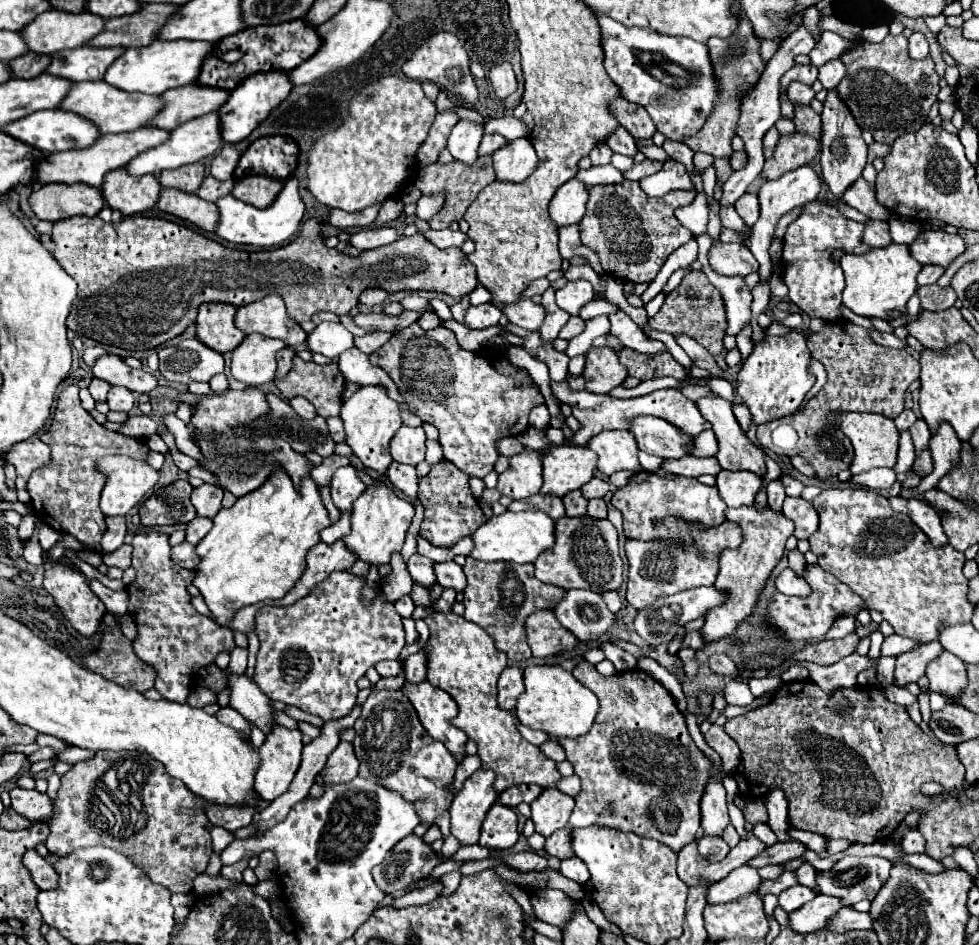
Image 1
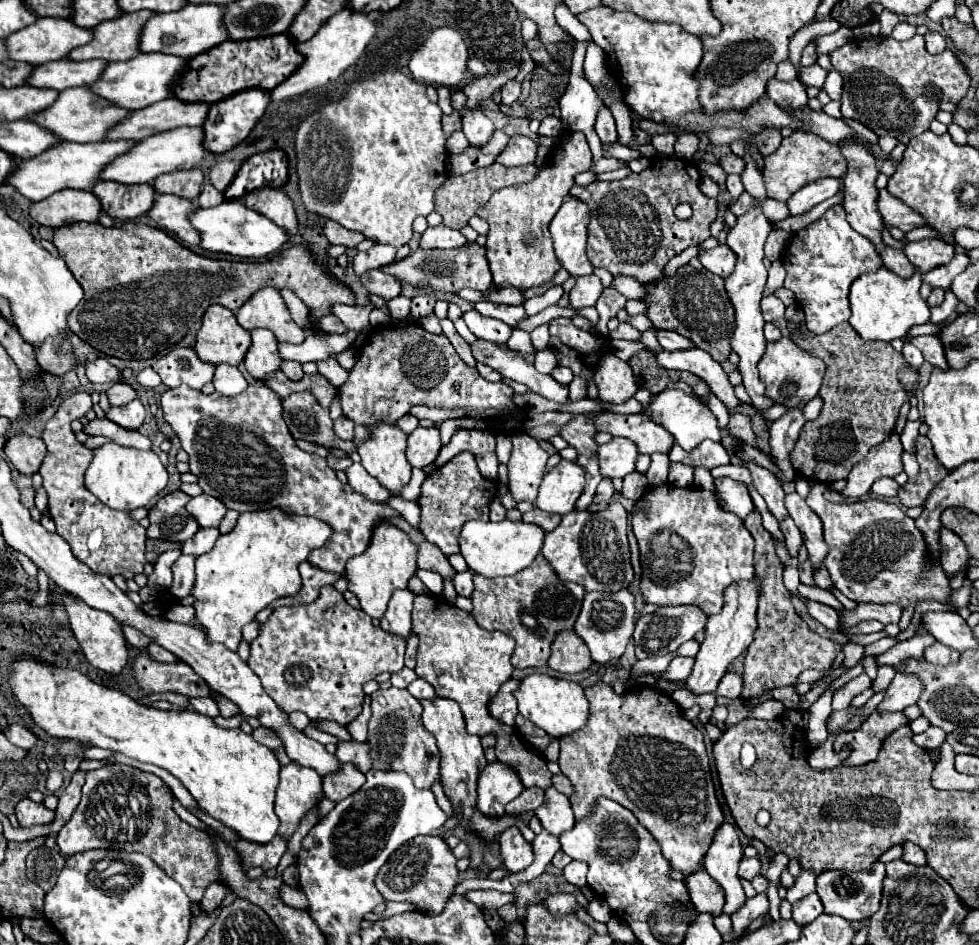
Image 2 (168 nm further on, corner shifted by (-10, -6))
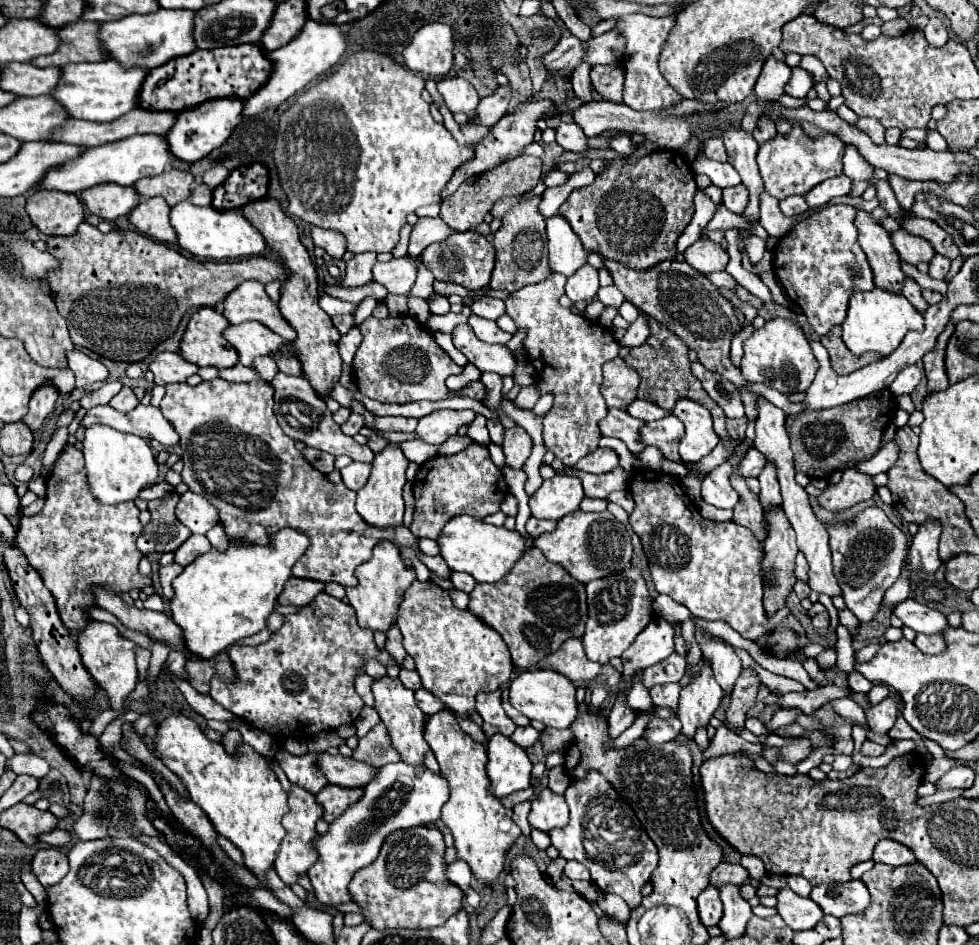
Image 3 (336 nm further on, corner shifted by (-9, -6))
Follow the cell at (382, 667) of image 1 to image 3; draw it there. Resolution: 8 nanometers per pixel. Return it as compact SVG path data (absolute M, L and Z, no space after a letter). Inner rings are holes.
M400 668L400 682L406 686L406 688L410 688L410 690L418 690L418 688L422 688L422 684L420 684L420 676L418 676L418 672L416 670L406 670L406 668Z

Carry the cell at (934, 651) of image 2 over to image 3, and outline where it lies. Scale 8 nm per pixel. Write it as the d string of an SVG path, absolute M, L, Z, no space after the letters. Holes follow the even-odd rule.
M916 634L914 644L924 652L924 654L940 654L946 644L942 634Z

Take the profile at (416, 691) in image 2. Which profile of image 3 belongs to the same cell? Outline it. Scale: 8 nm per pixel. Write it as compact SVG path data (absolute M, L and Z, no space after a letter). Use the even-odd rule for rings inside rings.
M426 688L416 690L416 692L414 692L414 698L416 698L416 702L418 702L418 708L420 708L424 714L428 714L428 716L432 716L434 712L438 712L438 710L444 708L442 702L438 702L438 698L434 698L434 694L430 694Z

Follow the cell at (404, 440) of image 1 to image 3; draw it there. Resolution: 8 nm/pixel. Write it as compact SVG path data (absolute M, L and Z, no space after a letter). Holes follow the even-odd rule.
M434 410L418 420L418 436L428 444L442 444L458 432L460 426L470 424L476 414L472 410Z

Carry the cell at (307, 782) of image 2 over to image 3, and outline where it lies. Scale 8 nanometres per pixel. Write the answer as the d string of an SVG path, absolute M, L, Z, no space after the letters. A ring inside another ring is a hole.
M292 786L292 792L288 794L288 806L290 806L290 814L286 814L284 820L282 820L288 834L280 844L280 850L278 850L278 856L276 856L276 862L274 862L274 870L286 886L292 886L318 860L318 852L314 850L312 842L316 838L316 822L322 818L324 810L316 802L316 796L312 796L310 792L298 788L298 786Z

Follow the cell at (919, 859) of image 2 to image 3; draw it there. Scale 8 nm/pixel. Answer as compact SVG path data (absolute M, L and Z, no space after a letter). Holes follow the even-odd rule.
M880 840L874 848L872 854L874 862L890 864L890 866L902 866L902 864L912 864L916 858L910 848L894 842L894 840Z

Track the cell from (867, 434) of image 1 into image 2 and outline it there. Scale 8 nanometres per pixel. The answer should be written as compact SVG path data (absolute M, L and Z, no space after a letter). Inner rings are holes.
M891 432L883 444L873 446L863 458L863 462L855 464L847 476L847 486L843 496L859 498L869 492L871 484L883 476L897 476L903 472L903 446L899 442L899 434Z

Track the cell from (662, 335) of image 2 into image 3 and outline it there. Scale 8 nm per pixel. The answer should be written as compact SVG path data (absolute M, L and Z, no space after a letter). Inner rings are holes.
M640 316L634 324L628 326L624 338L618 340L618 346L622 346L622 348L634 348L634 346L638 346L640 342L644 342L644 340L648 338L648 334L650 334L650 332L648 332L648 324L646 324L646 320Z

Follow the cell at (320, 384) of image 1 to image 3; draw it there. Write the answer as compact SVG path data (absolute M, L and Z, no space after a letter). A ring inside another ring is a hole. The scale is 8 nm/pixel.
M238 362L238 364L232 366L232 368L220 370L218 378L226 380L226 382L252 382L252 380L258 380L260 376L258 376L252 368L246 368L246 366L242 366L242 364Z

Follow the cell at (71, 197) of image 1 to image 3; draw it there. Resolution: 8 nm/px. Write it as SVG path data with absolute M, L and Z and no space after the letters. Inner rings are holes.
M38 190L26 202L32 224L46 236L70 236L84 222L84 204L76 194Z

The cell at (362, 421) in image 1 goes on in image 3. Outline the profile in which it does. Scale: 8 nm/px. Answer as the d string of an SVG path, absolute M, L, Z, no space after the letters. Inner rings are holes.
M390 444L380 454L376 454L372 462L372 474L366 486L362 486L362 490L356 492L356 510L366 524L378 528L396 528L402 524L402 516L404 516L402 488L406 484L406 466L408 460L398 444Z

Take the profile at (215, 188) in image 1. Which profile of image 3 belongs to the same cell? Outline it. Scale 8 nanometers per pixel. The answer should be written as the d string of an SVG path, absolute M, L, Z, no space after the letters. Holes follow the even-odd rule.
M198 184L198 186L192 190L190 200L192 200L192 204L196 204L196 206L210 206L210 202L212 202L212 190L210 190L208 186L204 186L204 184Z

